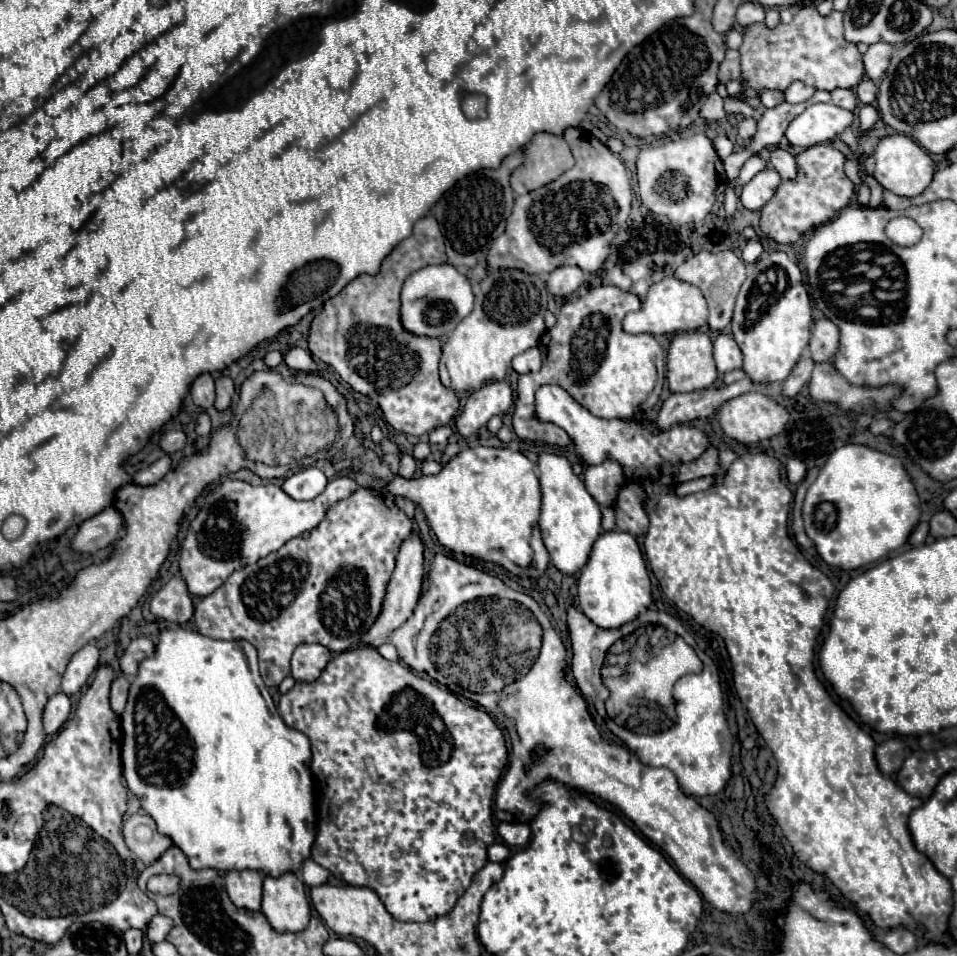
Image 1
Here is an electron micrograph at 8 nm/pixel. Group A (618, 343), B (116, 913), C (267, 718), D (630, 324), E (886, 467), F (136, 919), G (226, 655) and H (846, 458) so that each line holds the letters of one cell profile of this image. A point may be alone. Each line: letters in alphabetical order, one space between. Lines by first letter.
A
B F
C G
D
E H

